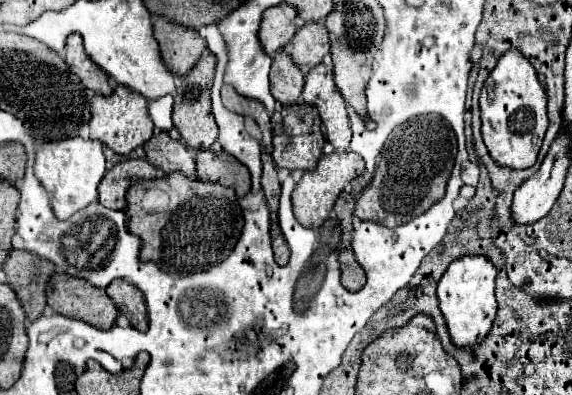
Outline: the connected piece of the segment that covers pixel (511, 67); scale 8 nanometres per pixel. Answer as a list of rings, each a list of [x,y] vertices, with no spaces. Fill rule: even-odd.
[[[509,51],[497,61],[493,73],[485,81],[479,105],[481,133],[493,161],[517,171],[531,169],[547,131],[547,97],[537,81],[533,65],[519,51]],[[489,89],[493,91],[493,97],[489,95]]]

